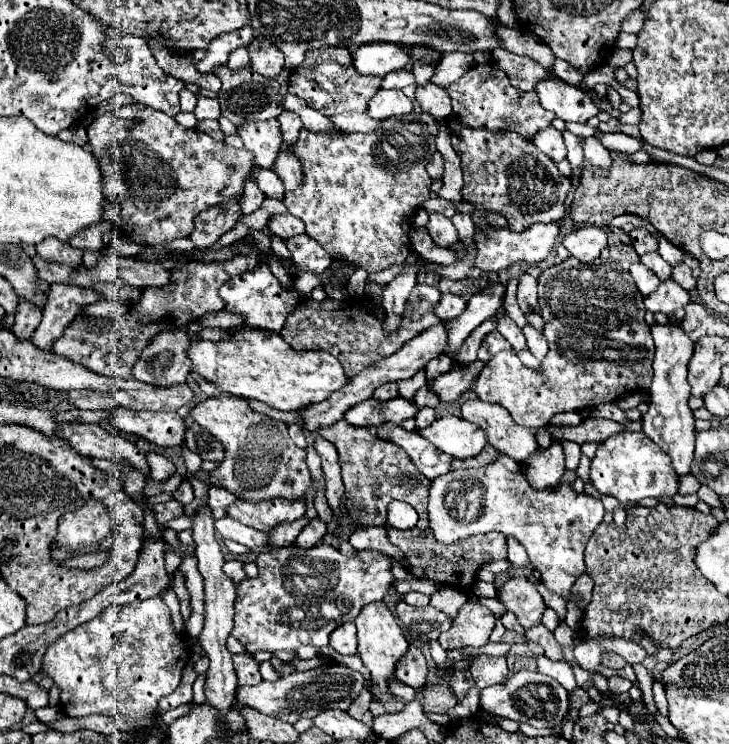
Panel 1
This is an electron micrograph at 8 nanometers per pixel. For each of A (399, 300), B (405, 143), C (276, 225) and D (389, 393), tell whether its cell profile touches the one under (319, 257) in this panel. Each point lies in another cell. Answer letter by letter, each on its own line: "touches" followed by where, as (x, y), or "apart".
A: apart
B: touches (321, 246)
C: touches (294, 236)
D: apart

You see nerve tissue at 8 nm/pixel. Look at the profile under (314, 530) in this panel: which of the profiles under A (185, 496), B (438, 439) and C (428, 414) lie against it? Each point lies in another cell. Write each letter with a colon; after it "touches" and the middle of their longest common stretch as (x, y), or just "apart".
A: apart
B: apart
C: apart

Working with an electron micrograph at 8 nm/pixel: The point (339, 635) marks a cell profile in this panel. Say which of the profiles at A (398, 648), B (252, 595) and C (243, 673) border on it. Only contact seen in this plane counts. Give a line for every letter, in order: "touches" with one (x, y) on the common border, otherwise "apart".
A: touches (356, 637)
B: touches (337, 627)
C: apart

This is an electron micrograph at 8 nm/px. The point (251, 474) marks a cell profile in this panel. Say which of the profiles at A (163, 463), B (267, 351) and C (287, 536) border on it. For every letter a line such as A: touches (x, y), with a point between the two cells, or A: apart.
A: apart
B: touches (235, 395)
C: apart

